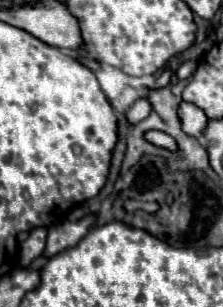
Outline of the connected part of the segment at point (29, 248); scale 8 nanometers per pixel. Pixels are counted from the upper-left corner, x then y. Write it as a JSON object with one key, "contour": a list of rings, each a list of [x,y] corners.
{"contour":[[[34,228],[20,248],[20,264],[28,266],[34,258],[38,258],[44,250],[44,244],[46,244],[46,228]]]}

